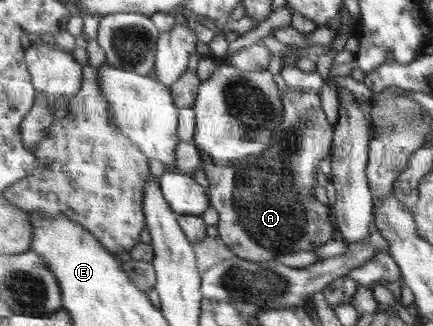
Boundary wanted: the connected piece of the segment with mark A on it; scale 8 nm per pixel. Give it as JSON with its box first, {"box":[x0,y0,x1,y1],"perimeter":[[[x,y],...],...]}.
{"box":[201,91,337,262],"perimeter":[[[294,91],[282,98],[282,125],[274,133],[272,147],[260,155],[250,155],[249,158],[238,159],[226,166],[218,166],[201,150],[202,175],[210,205],[218,212],[218,233],[236,256],[252,262],[274,261],[281,253],[298,253],[313,251],[312,247],[320,247],[324,243],[337,238],[334,220],[327,205],[320,203],[314,197],[314,187],[317,185],[320,173],[320,162],[330,156],[333,144],[334,127],[328,123],[316,91]]]}

